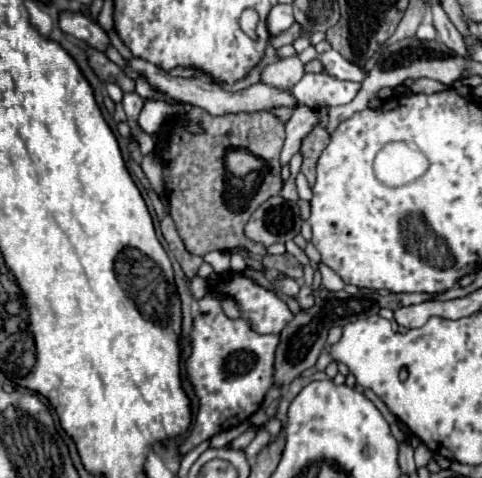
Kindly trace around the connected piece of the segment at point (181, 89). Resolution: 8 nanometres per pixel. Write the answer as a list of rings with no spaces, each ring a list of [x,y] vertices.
[[[133,58],[127,64],[125,72],[131,78],[137,78],[139,74],[143,74],[151,82],[151,86],[165,92],[173,100],[183,102],[183,104],[191,104],[191,106],[199,106],[199,108],[207,110],[213,116],[223,116],[223,114],[229,114],[229,112],[259,112],[259,110],[269,110],[273,106],[291,106],[291,108],[297,106],[295,98],[289,92],[281,92],[279,88],[267,86],[267,84],[261,84],[261,82],[255,84],[255,86],[245,88],[243,92],[227,92],[219,84],[211,82],[211,78],[207,78],[207,76],[203,76],[203,78],[177,78],[177,76],[171,76],[169,72],[165,72],[163,68],[157,68],[155,64],[149,64],[141,58]]]

